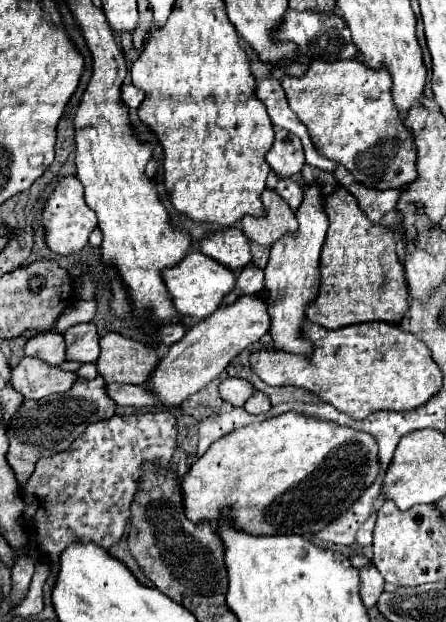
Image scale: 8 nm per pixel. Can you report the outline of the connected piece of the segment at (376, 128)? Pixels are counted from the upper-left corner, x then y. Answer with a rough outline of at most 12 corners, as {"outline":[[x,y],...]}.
{"outline":[[357,59],[283,77],[317,151],[371,189],[415,181],[391,75]]}

